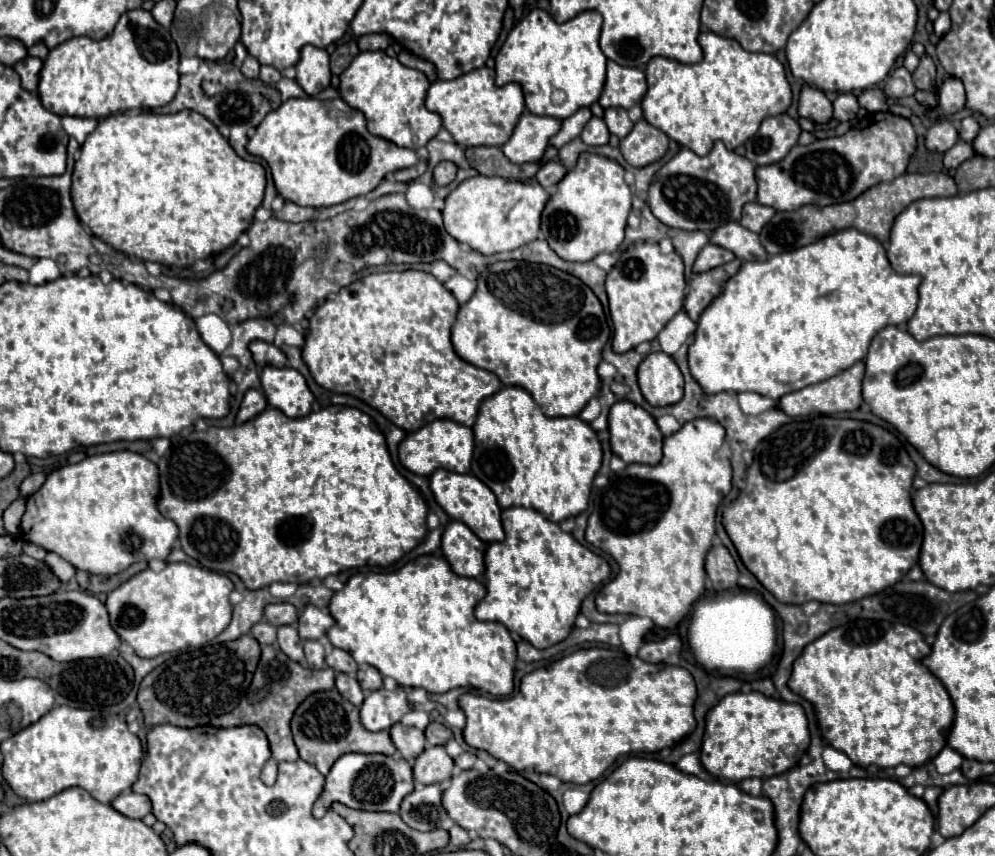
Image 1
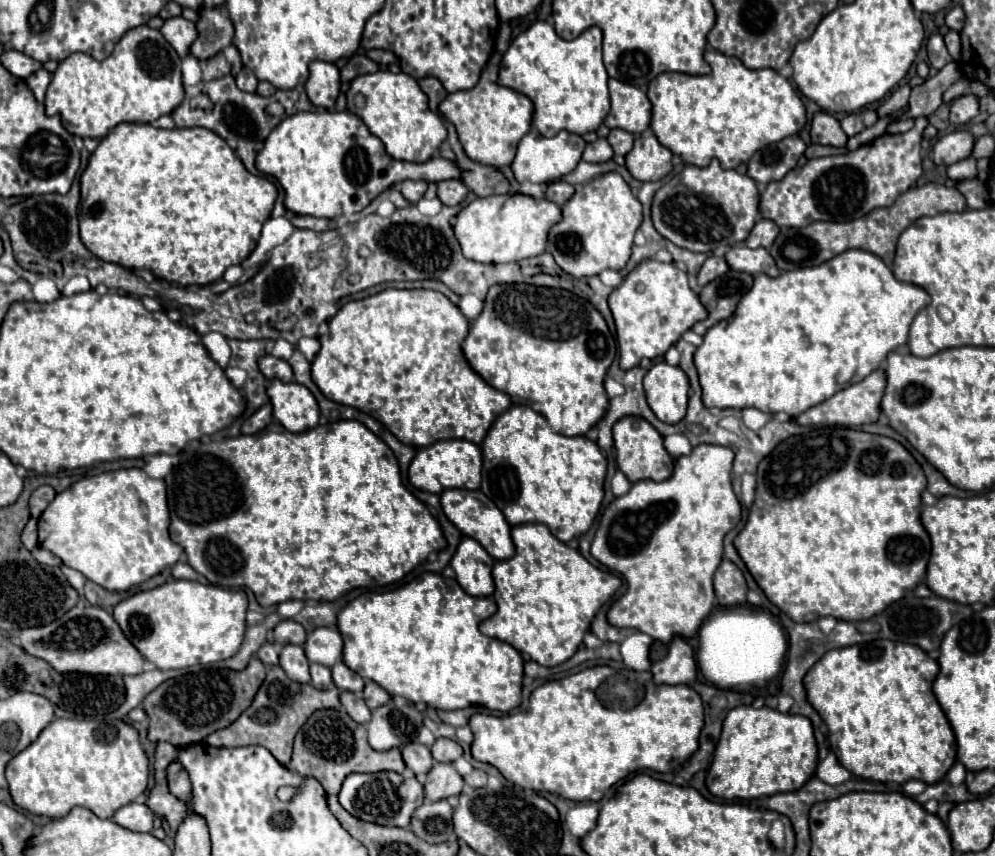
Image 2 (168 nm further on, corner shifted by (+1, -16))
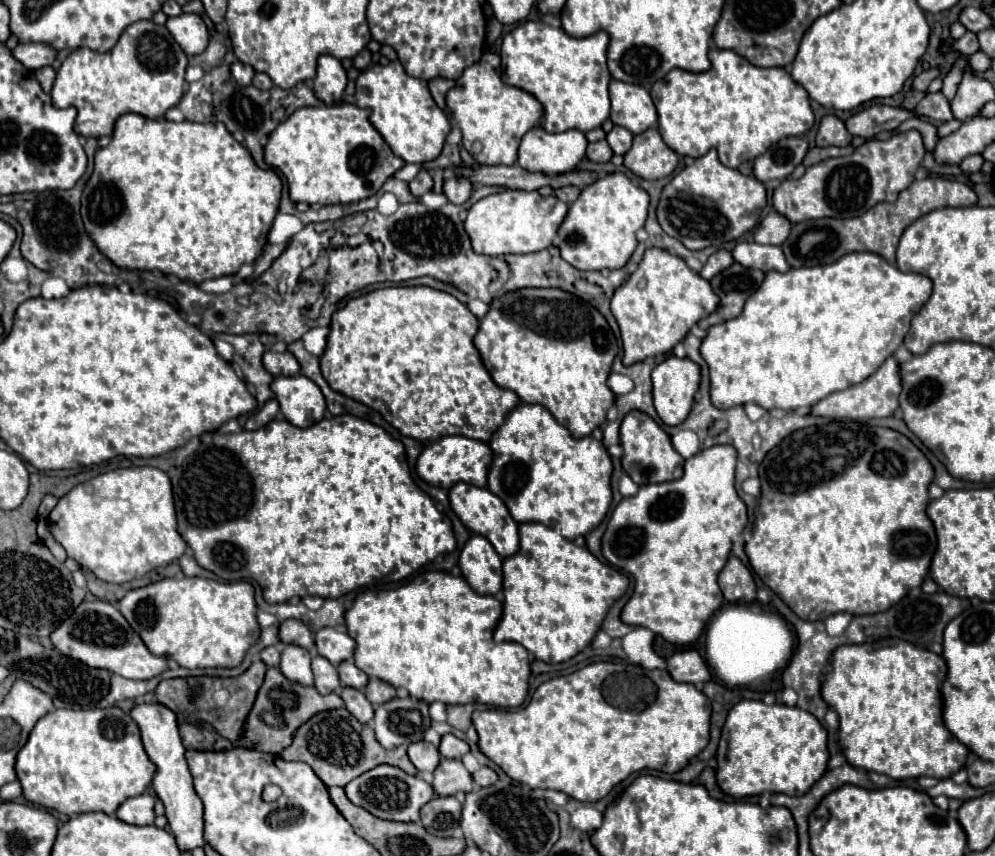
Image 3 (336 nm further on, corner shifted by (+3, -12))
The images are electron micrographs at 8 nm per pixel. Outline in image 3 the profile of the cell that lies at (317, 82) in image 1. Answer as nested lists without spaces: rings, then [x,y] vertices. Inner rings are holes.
[[[320,56],[318,58],[318,74],[314,78],[314,94],[324,104],[340,102],[348,76],[342,62],[334,56]]]

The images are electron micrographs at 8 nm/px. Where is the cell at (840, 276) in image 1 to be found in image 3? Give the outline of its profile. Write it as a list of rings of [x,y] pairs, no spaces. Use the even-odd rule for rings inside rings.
[[[854,252],[854,254],[846,254],[840,260],[832,262],[832,264],[824,264],[812,266],[812,268],[792,268],[788,272],[768,272],[764,278],[764,284],[748,298],[742,314],[738,318],[726,320],[722,324],[716,324],[708,330],[708,336],[702,340],[702,358],[708,362],[710,368],[710,398],[712,404],[716,408],[732,408],[732,406],[740,406],[740,404],[758,404],[766,410],[796,410],[800,406],[814,406],[816,402],[820,402],[822,398],[826,398],[832,392],[838,390],[846,390],[854,384],[860,384],[862,380],[866,380],[868,376],[872,376],[876,372],[876,368],[880,368],[880,364],[892,356],[898,346],[902,346],[902,340],[906,336],[906,332],[910,330],[910,320],[912,316],[926,304],[926,300],[932,294],[932,280],[924,274],[914,274],[914,272],[900,272],[896,266],[888,264],[882,256],[872,254],[872,252]]]

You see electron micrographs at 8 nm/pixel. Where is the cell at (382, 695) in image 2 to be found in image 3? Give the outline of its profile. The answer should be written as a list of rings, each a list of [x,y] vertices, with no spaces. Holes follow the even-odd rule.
[[[370,678],[364,694],[368,696],[368,700],[370,700],[372,704],[384,704],[384,702],[388,702],[388,700],[392,700],[392,698],[396,696],[396,688],[390,686],[390,684],[384,682],[384,680]]]

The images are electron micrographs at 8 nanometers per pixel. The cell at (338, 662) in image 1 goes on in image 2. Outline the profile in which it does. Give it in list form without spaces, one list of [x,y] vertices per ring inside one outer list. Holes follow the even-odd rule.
[[[344,662],[332,666],[332,682],[340,690],[350,690],[350,692],[360,692],[364,688],[364,680],[356,672],[352,672]]]

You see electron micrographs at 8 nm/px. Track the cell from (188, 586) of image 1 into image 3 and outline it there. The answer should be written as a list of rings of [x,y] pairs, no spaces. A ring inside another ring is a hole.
[[[166,578],[144,588],[128,592],[120,600],[120,612],[142,636],[152,654],[168,656],[182,668],[234,668],[240,666],[248,648],[260,638],[260,626],[256,620],[254,586],[250,582],[216,582],[208,578]]]

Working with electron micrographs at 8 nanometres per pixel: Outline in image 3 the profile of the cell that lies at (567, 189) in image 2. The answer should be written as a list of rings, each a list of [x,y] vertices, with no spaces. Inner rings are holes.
[[[568,186],[568,188],[558,188],[558,190],[554,190],[554,194],[556,194],[556,198],[560,198],[562,202],[566,202],[566,204],[572,204],[578,196],[580,196],[580,188],[576,188],[576,186]]]

